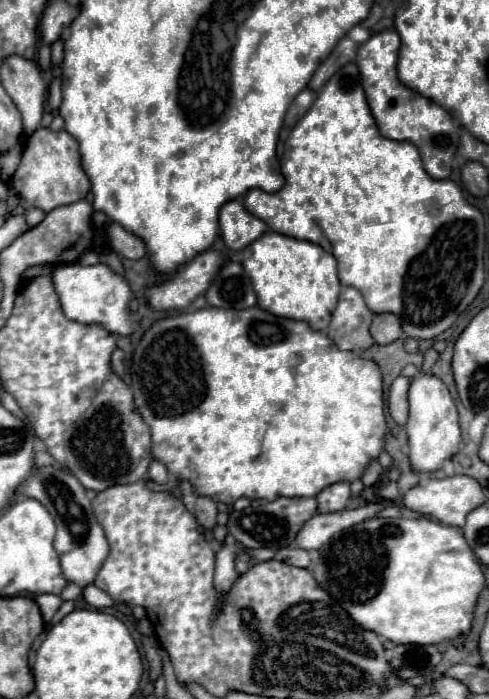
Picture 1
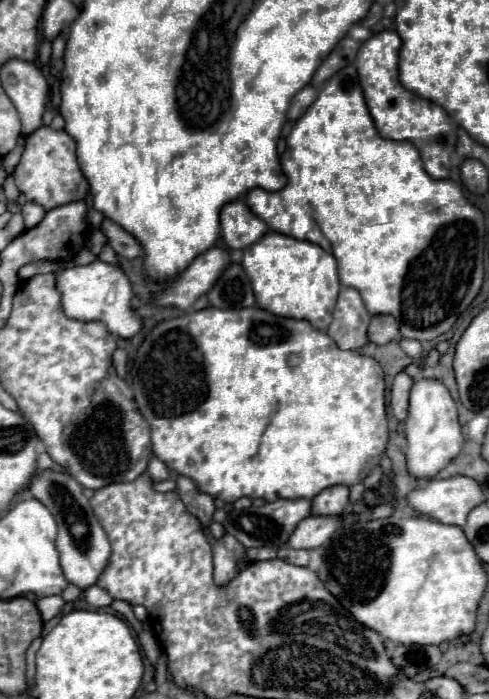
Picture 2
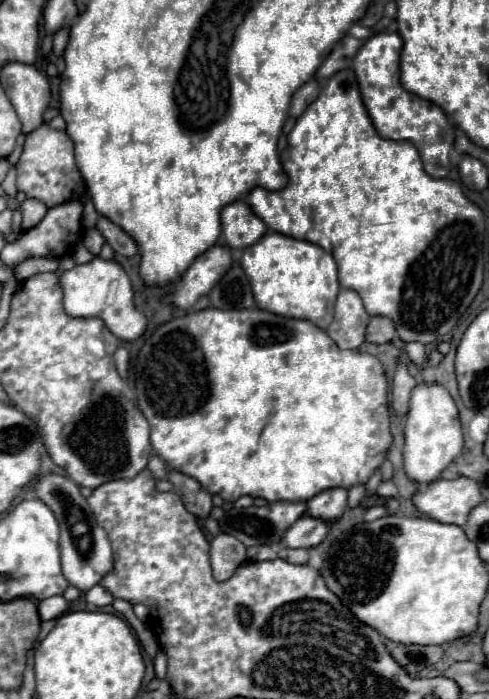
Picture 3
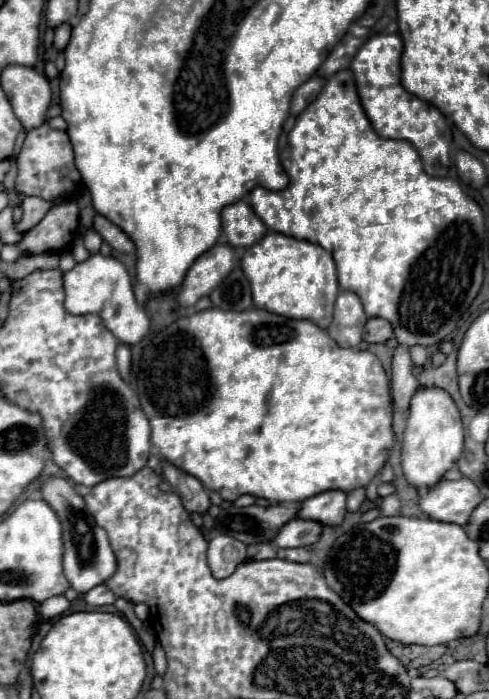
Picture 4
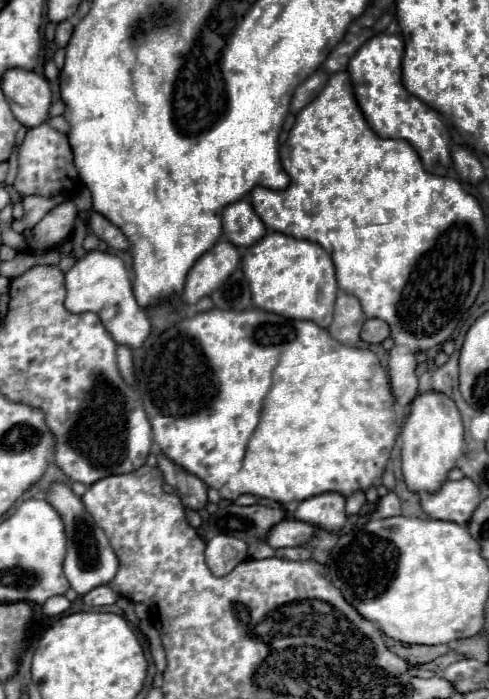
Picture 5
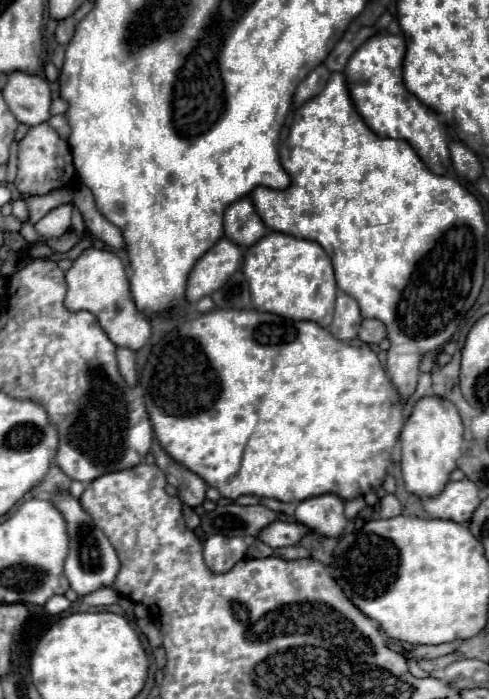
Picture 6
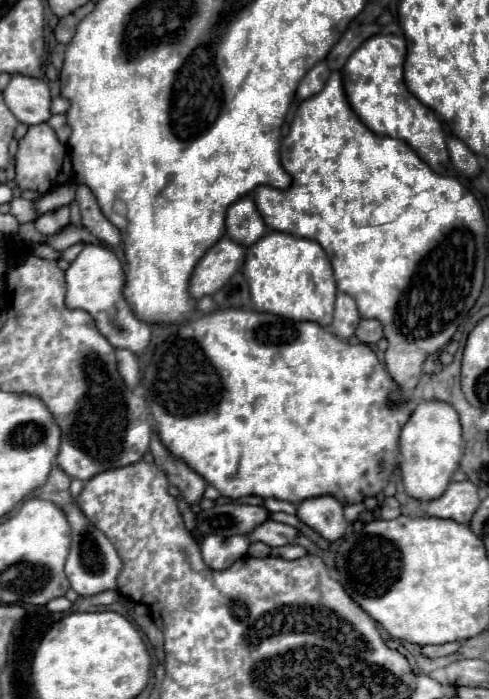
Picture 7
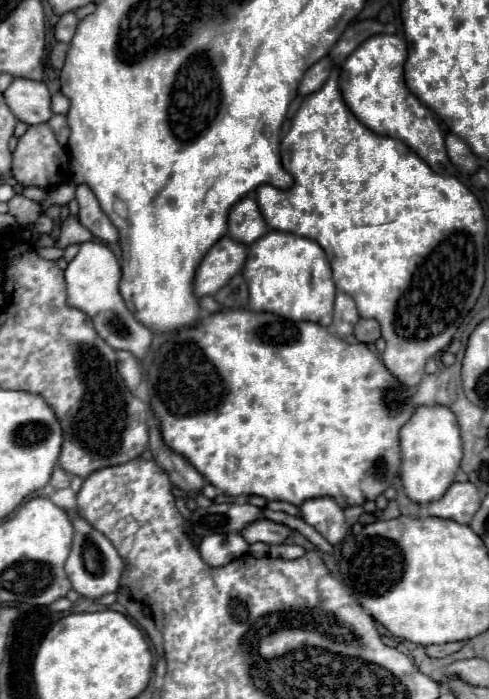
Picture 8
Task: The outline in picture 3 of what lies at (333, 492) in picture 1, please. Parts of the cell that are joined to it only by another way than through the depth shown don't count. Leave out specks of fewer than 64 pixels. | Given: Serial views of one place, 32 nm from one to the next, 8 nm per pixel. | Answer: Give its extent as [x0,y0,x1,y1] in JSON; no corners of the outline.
[308,488,348,520]

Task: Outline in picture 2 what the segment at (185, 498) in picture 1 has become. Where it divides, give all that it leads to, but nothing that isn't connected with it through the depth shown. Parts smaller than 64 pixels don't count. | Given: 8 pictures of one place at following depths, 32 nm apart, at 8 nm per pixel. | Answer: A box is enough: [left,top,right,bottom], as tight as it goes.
[176,476,214,526]

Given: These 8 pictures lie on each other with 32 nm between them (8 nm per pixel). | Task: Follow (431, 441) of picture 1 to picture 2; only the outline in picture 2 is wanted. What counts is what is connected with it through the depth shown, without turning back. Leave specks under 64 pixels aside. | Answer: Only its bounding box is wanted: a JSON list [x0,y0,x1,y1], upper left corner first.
[404,378,464,478]

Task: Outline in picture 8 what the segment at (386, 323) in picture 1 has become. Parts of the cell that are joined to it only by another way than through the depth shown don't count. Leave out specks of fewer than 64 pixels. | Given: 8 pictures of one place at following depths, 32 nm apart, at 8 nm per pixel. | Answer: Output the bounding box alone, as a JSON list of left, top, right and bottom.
[354,320,380,344]

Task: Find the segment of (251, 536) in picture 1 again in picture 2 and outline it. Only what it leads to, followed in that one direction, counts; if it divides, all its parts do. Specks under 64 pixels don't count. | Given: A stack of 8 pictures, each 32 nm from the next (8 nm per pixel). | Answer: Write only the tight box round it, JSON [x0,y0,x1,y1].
[224,498,312,550]

